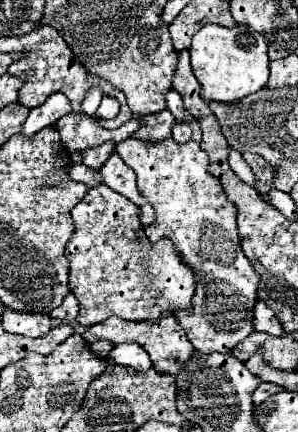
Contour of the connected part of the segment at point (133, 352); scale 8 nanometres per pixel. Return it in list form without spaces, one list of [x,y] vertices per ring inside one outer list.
[[[121,343],[121,345],[113,345],[109,357],[117,363],[117,365],[125,365],[125,367],[133,367],[135,371],[149,371],[151,359],[147,355],[147,351],[143,351],[143,347],[139,347],[137,343]]]

